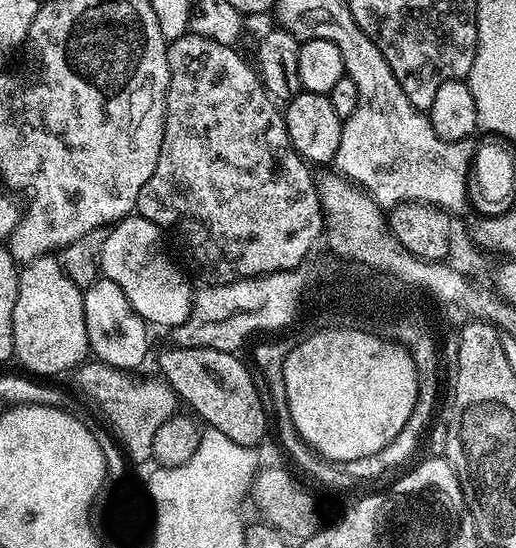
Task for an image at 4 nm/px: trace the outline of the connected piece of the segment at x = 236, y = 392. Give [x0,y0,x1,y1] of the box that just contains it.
[158,344,266,447]

